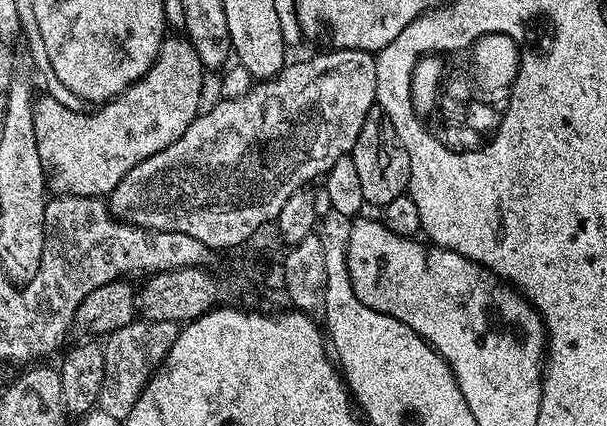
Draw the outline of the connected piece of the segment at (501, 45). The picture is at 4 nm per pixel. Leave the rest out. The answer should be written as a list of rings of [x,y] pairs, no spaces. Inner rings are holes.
[[[486,34],[483,38],[474,38],[461,50],[453,51],[454,58],[449,62],[445,53],[430,55],[434,60],[434,82],[432,92],[445,94],[454,87],[461,86],[467,94],[511,94],[516,84],[516,72],[520,72],[520,46],[517,41],[503,34]]]

